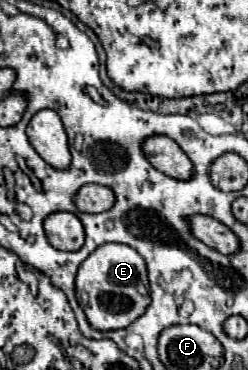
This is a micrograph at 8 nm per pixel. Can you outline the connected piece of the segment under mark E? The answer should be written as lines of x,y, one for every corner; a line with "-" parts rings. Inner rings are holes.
101,244
97,246
87,260
79,266
77,278
75,278
77,292
87,292
89,300
85,306
85,316
95,330
117,330
127,328
131,322
135,322
145,308
151,302
149,296
149,282
147,282
147,270
145,260
137,250
133,250
127,244

